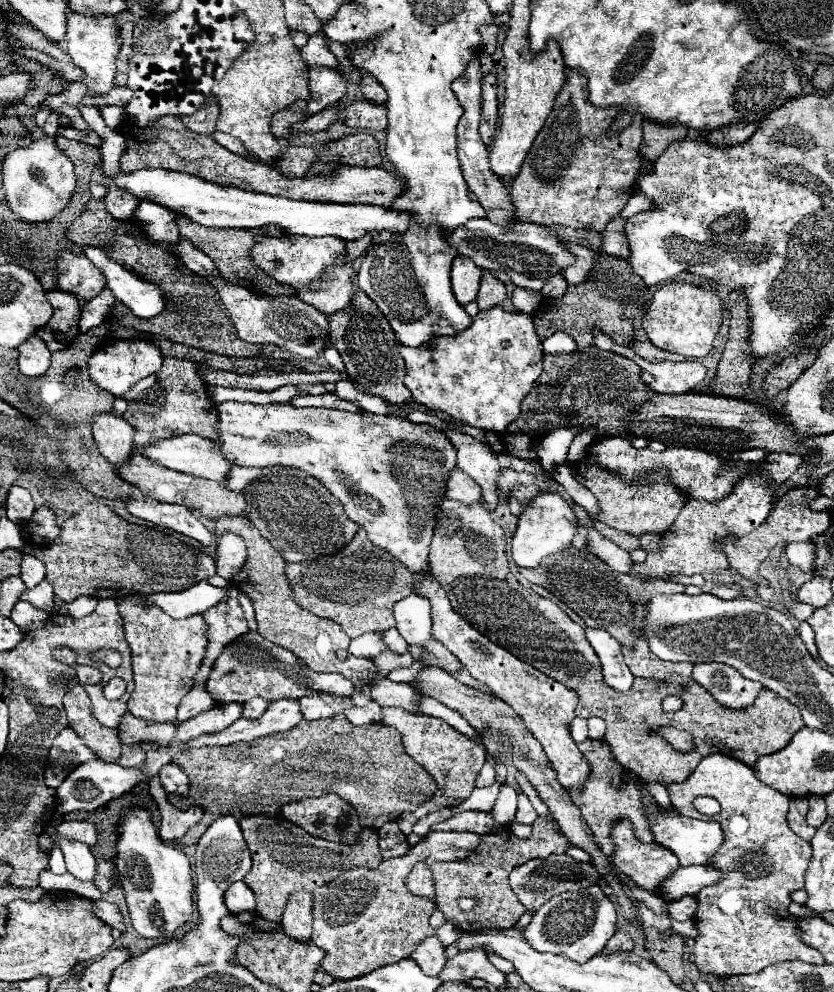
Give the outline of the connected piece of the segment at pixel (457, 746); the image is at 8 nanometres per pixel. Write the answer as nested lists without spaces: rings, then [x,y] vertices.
[[[382,708],[382,722],[388,726],[394,726],[404,740],[406,752],[420,764],[424,770],[436,780],[436,794],[432,800],[424,804],[422,810],[410,812],[406,816],[424,816],[426,812],[440,810],[444,806],[456,806],[462,800],[470,796],[474,790],[474,778],[478,774],[478,768],[482,768],[482,762],[486,760],[486,748],[482,744],[482,738],[468,738],[458,730],[452,730],[444,720],[432,718],[432,716],[418,716],[412,712],[406,712],[402,708]]]

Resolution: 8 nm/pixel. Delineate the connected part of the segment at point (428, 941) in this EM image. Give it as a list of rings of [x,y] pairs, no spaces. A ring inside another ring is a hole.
[[[428,936],[424,938],[410,958],[422,968],[424,974],[428,976],[438,976],[440,970],[444,968],[448,956],[446,956],[446,948],[444,944],[438,940],[438,936]]]

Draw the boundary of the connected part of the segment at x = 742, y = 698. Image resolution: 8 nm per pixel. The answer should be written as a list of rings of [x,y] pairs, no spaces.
[[[696,664],[694,680],[728,708],[750,706],[762,690],[760,682],[750,682],[742,678],[742,674],[736,674],[732,666],[722,664]]]

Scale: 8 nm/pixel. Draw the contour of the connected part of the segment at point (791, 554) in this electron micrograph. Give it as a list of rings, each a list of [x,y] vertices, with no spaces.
[[[794,542],[784,548],[784,556],[800,570],[814,570],[814,546],[812,542]]]

